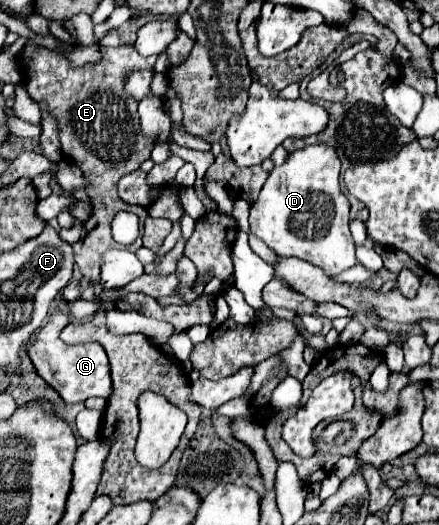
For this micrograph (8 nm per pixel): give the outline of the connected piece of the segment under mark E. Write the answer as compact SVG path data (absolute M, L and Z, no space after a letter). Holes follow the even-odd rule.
M28 41L20 59L30 97L34 101L48 101L48 107L58 119L62 153L78 163L86 179L86 193L94 205L94 215L84 223L84 233L80 241L74 243L74 259L82 275L94 283L100 281L100 255L104 251L114 247L136 251L142 245L140 239L136 239L132 245L116 243L112 239L110 223L118 211L136 213L140 219L140 227L146 221L146 209L120 201L116 193L116 181L126 173L138 169L146 159L150 159L150 153L154 149L154 141L142 135L140 117L136 111L138 101L124 91L124 77L132 71L152 69L156 57L140 57L136 49L128 45L104 47L102 53L104 59L100 63L72 69L64 55L36 47ZM60 73L68 73L68 77L60 77Z

